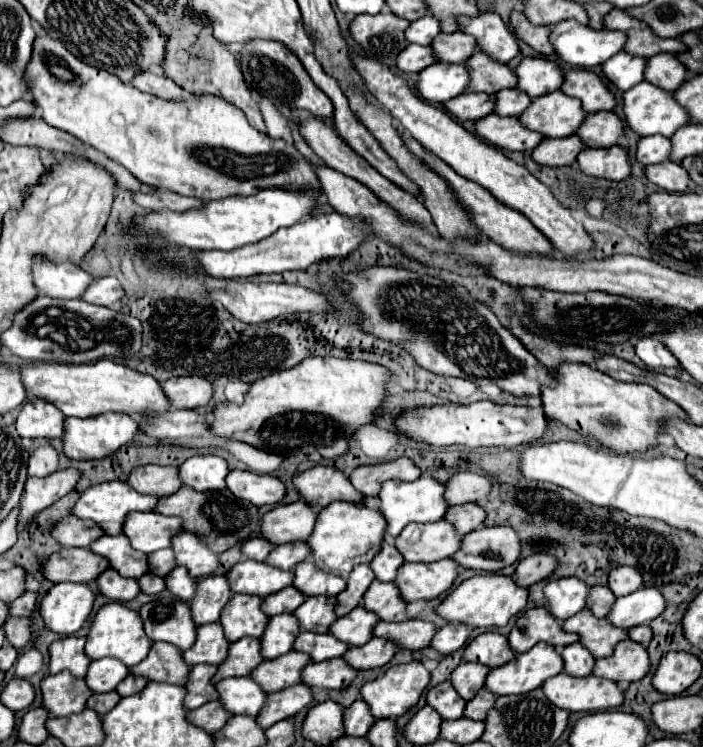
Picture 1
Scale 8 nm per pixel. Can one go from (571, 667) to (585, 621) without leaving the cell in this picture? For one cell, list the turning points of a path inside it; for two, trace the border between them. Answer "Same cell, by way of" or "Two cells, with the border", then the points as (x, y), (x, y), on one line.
Two cells, with the border (579, 641), (580, 644), (584, 646), (584, 648), (587, 648), (590, 651), (590, 654), (594, 656), (595, 659)

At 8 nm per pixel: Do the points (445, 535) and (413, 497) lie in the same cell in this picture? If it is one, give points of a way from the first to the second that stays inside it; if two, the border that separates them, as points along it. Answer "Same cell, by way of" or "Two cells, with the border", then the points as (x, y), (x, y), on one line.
Two cells, with the border (393, 541), (400, 535), (400, 532), (402, 532), (402, 530), (406, 527), (406, 524), (427, 524), (430, 522), (435, 522), (443, 519)

